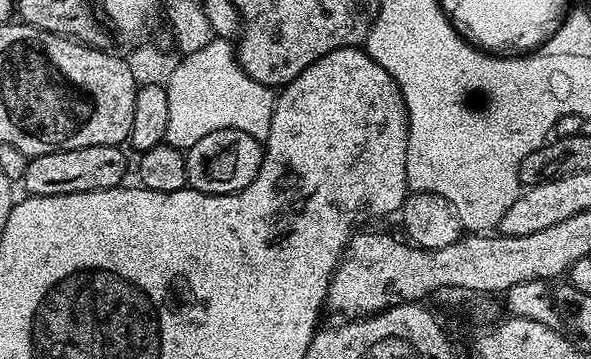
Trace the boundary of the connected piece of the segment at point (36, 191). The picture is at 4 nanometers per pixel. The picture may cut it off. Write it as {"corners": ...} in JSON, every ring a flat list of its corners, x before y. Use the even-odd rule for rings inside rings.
{"corners":[[120,145,103,147,79,147,64,149,47,155,39,155,30,160,27,175,23,182,24,192,31,197,43,195,71,195,83,191,116,189,122,184,125,172,130,172,131,161,125,158,126,150]]}

